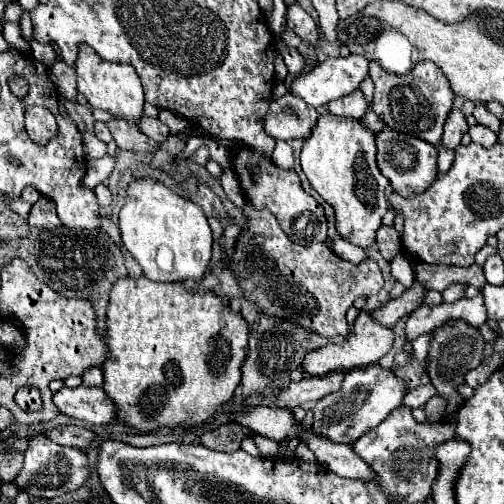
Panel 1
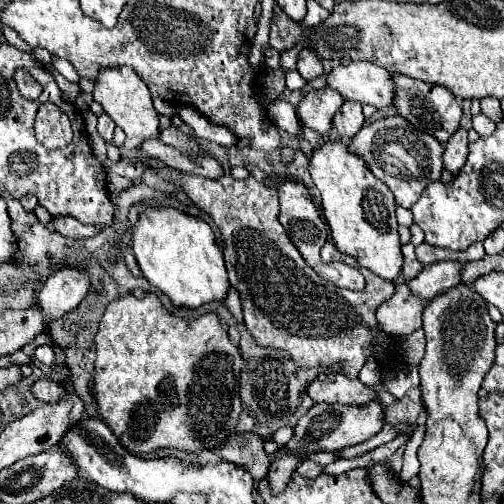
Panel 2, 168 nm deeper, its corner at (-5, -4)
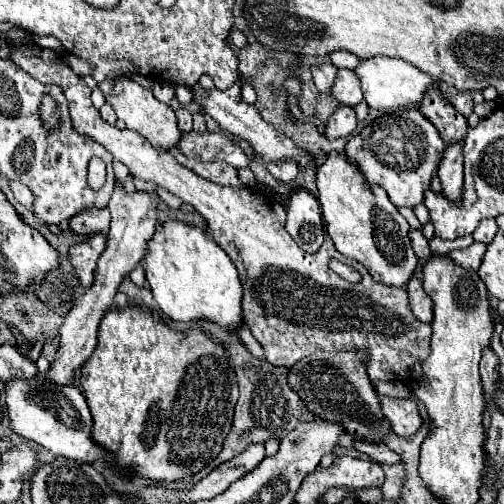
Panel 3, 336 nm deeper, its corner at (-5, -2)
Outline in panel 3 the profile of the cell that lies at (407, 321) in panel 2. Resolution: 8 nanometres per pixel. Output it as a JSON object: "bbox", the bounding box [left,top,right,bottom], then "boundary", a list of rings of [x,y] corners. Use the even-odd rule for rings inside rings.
{"bbox":[407,276,433,322],"boundary":[[[413,276],[407,284],[407,292],[409,292],[409,302],[413,308],[413,314],[421,320],[421,322],[431,322],[433,320],[433,302],[427,296],[427,292],[421,286],[419,276]]]}

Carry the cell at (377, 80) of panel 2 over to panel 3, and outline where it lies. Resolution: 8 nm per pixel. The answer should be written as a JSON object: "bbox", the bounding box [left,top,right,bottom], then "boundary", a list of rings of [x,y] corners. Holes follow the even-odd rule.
{"bbox":[357,56,443,108],"boundary":[[[373,56],[369,60],[363,60],[361,66],[357,68],[357,76],[361,78],[361,90],[365,96],[365,102],[371,108],[403,108],[407,104],[417,104],[423,100],[423,96],[431,90],[437,88],[443,92],[441,82],[433,78],[431,74],[425,74],[417,70],[417,66],[401,60],[401,58],[387,58],[387,56]]]}

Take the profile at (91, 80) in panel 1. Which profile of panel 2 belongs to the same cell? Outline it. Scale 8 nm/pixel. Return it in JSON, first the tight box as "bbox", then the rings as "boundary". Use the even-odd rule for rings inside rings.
{"bbox":[93,66,159,150],"boundary":[[[129,66],[99,68],[93,88],[93,100],[99,102],[103,110],[111,116],[111,120],[115,120],[115,124],[127,134],[127,140],[123,144],[127,150],[135,150],[143,140],[159,136],[159,114],[153,108],[149,88],[133,68]]]}

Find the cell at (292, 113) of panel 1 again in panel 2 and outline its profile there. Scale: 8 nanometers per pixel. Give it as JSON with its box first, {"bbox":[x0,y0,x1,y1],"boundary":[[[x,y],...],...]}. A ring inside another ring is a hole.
{"bbox":[297,88,345,136],"boundary":[[[331,88],[311,90],[297,106],[299,124],[323,136],[331,130],[333,114],[341,108],[343,102],[345,100],[341,100],[341,96],[337,96],[337,92]]]}

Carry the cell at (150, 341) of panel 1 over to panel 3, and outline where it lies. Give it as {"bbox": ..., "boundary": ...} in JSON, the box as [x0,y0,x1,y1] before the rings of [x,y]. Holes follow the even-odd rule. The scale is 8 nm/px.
{"bbox":[79,306,239,484],"boundary":[[[137,306],[113,308],[113,310],[109,310],[109,314],[105,314],[105,318],[101,320],[101,326],[99,326],[99,334],[97,334],[97,348],[91,354],[91,358],[79,370],[79,388],[83,390],[83,394],[87,398],[87,406],[89,406],[91,416],[93,416],[93,432],[91,432],[93,442],[103,446],[113,456],[113,460],[117,462],[117,466],[121,470],[133,472],[135,476],[141,476],[141,478],[147,478],[153,482],[167,482],[167,484],[177,482],[177,480],[187,480],[187,478],[199,474],[211,460],[215,460],[219,456],[219,452],[223,448],[223,440],[231,430],[233,408],[235,408],[235,402],[239,398],[237,378],[235,378],[235,372],[233,372],[221,344],[211,340],[201,330],[173,332],[169,326],[157,322],[151,312],[145,312]]]}

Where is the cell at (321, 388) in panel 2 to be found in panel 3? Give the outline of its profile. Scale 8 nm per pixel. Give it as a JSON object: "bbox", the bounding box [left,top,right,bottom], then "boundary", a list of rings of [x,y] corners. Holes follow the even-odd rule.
{"bbox":[379,396,423,438],"boundary":[[[379,396],[379,398],[381,398],[383,412],[393,426],[393,432],[403,438],[415,436],[415,432],[423,426],[419,404],[415,400],[399,400],[387,396]]]}

